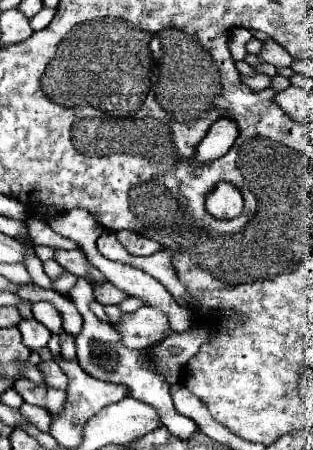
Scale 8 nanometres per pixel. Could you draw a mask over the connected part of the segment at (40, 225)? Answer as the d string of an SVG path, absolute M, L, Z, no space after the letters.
M31 217L31 221L27 221L26 225L29 237L36 244L44 244L44 246L50 246L50 248L64 248L64 250L72 250L74 248L74 241L56 234L44 220Z

